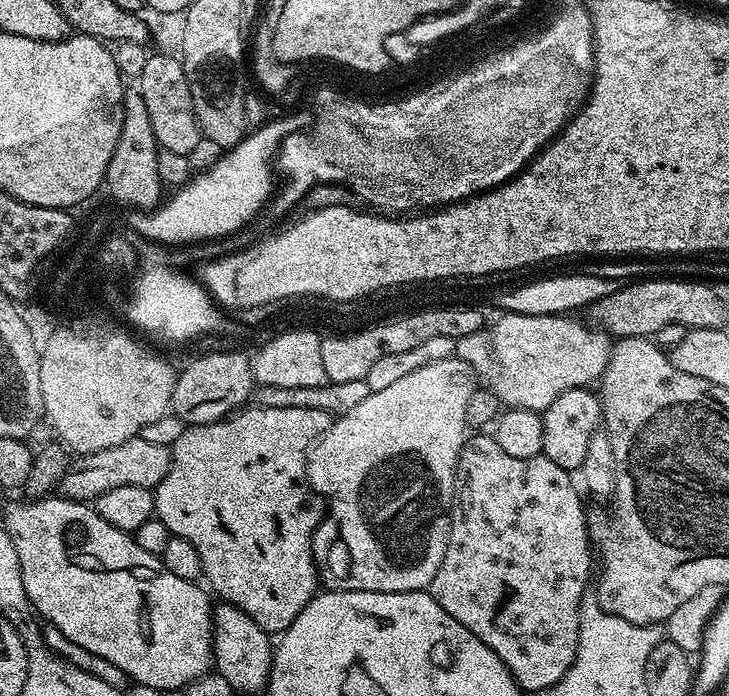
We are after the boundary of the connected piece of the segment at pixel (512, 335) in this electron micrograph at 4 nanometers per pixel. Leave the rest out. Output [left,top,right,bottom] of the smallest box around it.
[490,312,613,414]

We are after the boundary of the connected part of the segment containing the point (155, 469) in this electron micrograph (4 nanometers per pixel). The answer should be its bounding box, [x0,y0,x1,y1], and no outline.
[58,435,172,502]

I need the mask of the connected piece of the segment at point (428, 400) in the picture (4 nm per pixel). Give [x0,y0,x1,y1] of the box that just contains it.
[306,358,478,594]

